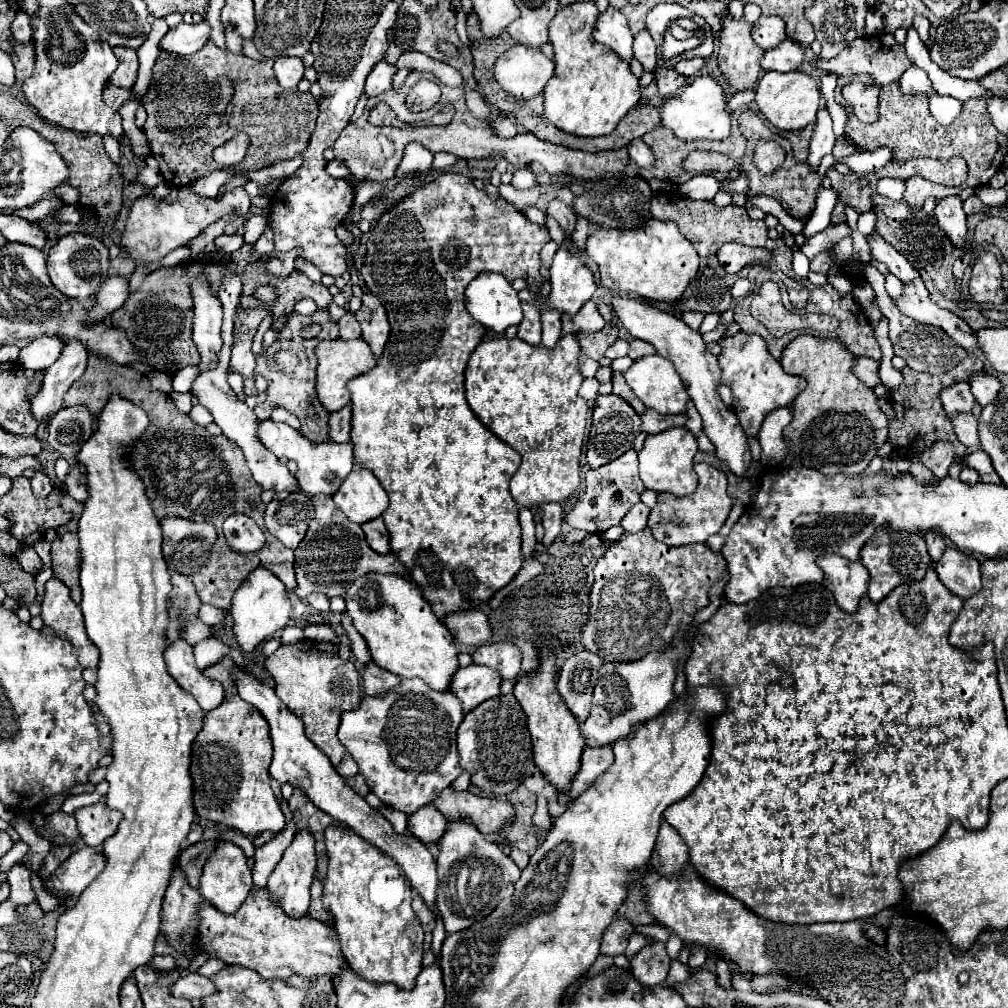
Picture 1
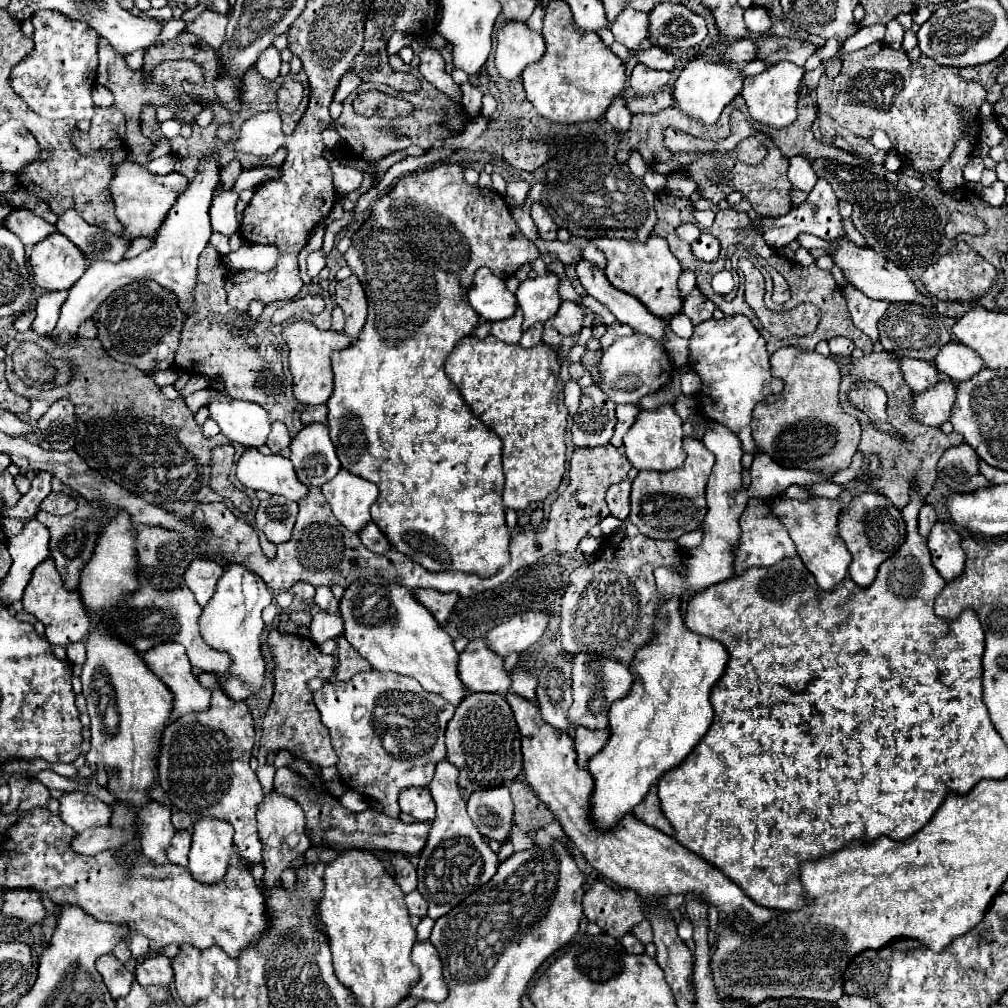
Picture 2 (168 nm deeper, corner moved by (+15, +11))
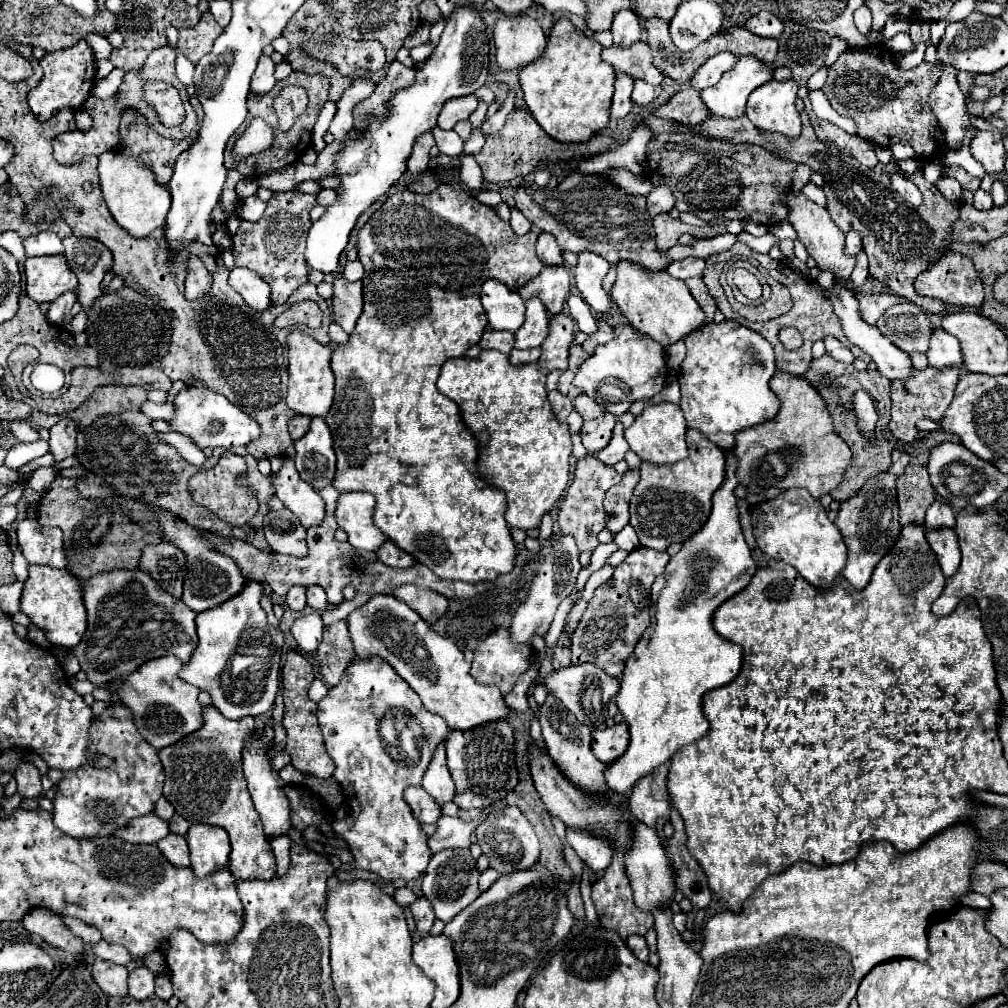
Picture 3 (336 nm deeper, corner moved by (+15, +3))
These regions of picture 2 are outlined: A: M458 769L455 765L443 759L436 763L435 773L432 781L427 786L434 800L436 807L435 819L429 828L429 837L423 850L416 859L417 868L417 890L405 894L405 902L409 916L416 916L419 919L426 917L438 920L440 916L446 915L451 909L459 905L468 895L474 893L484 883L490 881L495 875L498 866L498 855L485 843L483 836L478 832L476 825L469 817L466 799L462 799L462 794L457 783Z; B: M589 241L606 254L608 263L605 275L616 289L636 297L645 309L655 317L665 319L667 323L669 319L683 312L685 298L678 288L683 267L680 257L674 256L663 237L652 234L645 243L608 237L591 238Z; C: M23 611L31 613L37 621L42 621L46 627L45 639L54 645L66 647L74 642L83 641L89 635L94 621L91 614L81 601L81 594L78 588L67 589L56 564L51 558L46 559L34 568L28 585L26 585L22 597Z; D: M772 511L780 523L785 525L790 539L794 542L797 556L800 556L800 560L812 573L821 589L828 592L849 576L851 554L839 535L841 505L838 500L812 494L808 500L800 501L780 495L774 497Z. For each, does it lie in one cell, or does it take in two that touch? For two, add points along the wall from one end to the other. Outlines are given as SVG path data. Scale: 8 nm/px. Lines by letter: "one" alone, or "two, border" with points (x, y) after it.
A: two, border (417, 889), (426, 902), (427, 914)
B: one
C: one
D: one

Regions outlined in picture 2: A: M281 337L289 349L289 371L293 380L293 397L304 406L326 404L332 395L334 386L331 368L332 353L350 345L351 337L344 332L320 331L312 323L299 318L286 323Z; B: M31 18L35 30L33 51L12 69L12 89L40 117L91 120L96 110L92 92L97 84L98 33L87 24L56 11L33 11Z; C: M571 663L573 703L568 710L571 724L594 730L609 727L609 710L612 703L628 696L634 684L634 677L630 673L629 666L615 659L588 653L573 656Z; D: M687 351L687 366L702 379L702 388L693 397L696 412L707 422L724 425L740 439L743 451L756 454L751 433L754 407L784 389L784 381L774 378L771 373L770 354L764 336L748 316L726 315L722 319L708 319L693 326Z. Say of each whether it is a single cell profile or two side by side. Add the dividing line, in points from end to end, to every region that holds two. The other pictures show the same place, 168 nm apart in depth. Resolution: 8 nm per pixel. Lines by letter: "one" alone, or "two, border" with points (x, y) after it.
A: one
B: one
C: one
D: one

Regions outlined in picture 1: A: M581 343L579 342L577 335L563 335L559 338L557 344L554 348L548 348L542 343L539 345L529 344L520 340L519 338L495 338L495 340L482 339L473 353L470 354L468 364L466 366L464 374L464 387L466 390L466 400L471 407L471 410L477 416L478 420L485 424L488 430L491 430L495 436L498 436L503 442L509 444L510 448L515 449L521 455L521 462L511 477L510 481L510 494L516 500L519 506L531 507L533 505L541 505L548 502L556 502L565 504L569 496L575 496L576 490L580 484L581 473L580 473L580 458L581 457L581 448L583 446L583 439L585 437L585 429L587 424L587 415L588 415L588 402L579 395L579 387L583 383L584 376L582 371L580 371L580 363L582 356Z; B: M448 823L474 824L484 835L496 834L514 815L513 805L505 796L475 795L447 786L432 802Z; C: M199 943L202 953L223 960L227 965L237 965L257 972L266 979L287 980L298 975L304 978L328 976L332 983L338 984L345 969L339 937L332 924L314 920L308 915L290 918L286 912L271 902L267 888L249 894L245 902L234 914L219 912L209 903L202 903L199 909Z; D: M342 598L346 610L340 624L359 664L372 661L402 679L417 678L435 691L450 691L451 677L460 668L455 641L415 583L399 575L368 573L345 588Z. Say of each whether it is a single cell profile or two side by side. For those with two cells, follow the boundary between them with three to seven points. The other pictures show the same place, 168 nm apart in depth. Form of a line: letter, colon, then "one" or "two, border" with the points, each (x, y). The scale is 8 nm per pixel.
A: one
B: one
C: one
D: two, border (344, 612), (350, 617), (352, 625), (366, 642), (372, 660)

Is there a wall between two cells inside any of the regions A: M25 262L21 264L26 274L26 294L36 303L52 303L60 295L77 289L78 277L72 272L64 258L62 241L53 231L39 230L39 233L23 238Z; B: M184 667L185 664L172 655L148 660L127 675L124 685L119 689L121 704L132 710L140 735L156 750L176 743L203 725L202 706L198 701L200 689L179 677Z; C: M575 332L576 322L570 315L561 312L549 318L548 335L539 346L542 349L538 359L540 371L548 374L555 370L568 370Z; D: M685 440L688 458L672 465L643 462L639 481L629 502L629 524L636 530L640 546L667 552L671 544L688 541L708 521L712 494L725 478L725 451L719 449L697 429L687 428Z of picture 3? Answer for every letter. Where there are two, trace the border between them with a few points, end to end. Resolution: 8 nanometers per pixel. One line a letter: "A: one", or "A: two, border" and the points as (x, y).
A: two, border (62, 254), (47, 254), (26, 258)
B: one
C: one
D: one

